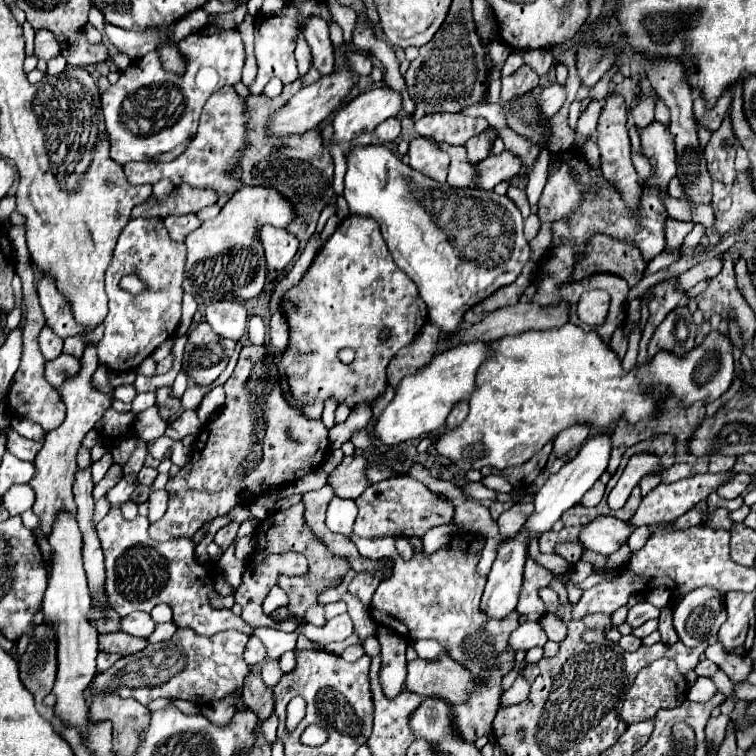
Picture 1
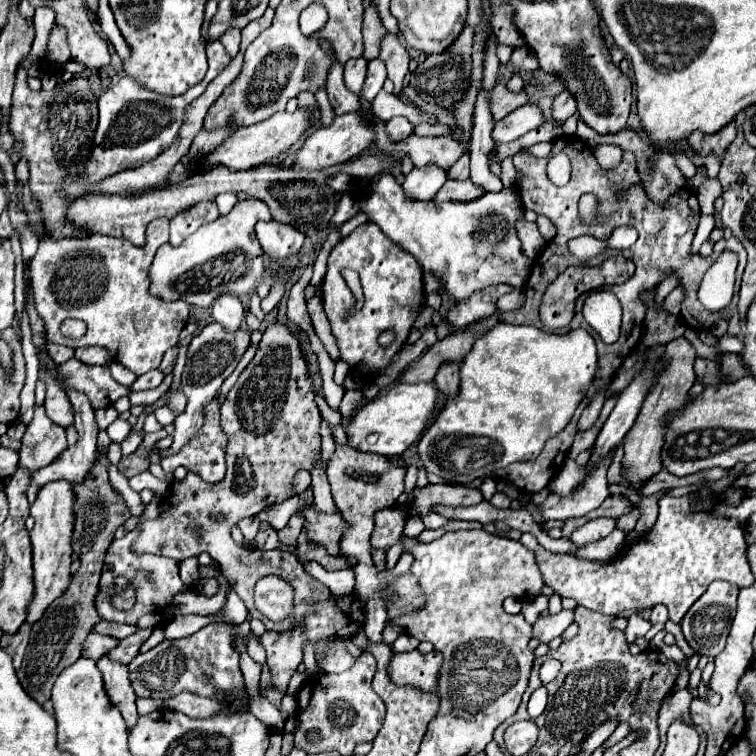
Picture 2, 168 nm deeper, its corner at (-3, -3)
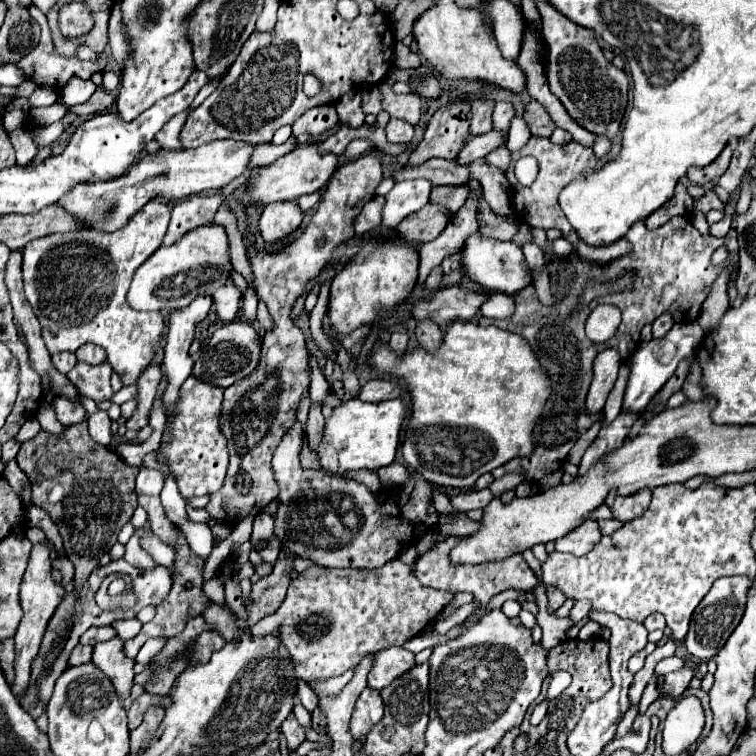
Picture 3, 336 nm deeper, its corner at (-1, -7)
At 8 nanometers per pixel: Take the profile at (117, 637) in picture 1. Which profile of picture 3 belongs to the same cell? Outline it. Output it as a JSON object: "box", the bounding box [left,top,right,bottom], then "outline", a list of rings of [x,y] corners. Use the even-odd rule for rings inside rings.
{"box":[70,645,92,665],"outline":[[[76,645],[74,651],[70,653],[70,665],[82,665],[92,659],[92,647],[90,645]]]}

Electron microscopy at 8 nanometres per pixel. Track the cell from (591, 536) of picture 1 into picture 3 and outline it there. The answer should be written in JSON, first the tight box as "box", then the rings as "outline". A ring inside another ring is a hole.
{"box":[554,519,602,557],"outline":[[[588,519],[586,523],[582,523],[582,527],[574,529],[570,535],[560,537],[560,539],[554,541],[554,543],[556,543],[556,549],[558,549],[558,551],[580,557],[580,555],[586,555],[586,553],[598,543],[600,537],[602,537],[602,533],[600,533],[600,529],[598,529],[598,523]]]}

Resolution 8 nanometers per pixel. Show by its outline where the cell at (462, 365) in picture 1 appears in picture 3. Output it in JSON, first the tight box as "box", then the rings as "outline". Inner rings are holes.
{"box":[312,399,406,475],"outline":[[[360,399],[342,401],[326,419],[322,441],[312,449],[318,457],[318,467],[328,475],[344,475],[358,469],[378,471],[378,467],[390,465],[398,449],[398,435],[404,413],[406,409],[400,399],[382,403],[362,403]]]}

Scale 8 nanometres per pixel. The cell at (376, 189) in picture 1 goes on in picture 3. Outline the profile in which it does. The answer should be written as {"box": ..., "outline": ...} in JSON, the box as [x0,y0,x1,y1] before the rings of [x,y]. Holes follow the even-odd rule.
{"box":[462,233,532,295],"outline":[[[476,233],[468,239],[462,255],[464,255],[462,257],[464,275],[468,275],[472,281],[480,283],[482,287],[490,291],[514,295],[522,291],[522,287],[528,287],[532,283],[532,275],[528,273],[528,265],[524,261],[522,249],[512,241],[494,241],[494,239],[486,239],[484,235]]]}

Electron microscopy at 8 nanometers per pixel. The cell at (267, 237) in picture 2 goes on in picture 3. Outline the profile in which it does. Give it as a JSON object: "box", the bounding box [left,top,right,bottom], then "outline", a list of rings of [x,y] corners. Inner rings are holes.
{"box":[260,201,304,243],"outline":[[[278,201],[278,203],[266,205],[260,217],[260,231],[264,241],[274,243],[278,239],[284,239],[286,235],[298,229],[298,225],[302,223],[302,217],[304,213],[294,201],[286,201],[286,203]]]}

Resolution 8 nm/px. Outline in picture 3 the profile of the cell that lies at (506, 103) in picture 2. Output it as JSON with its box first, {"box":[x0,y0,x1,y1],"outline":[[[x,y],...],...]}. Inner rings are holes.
{"box":[470,101,494,135],"outline":[[[472,101],[472,119],[470,119],[470,135],[482,135],[492,129],[492,109],[494,101]]]}

